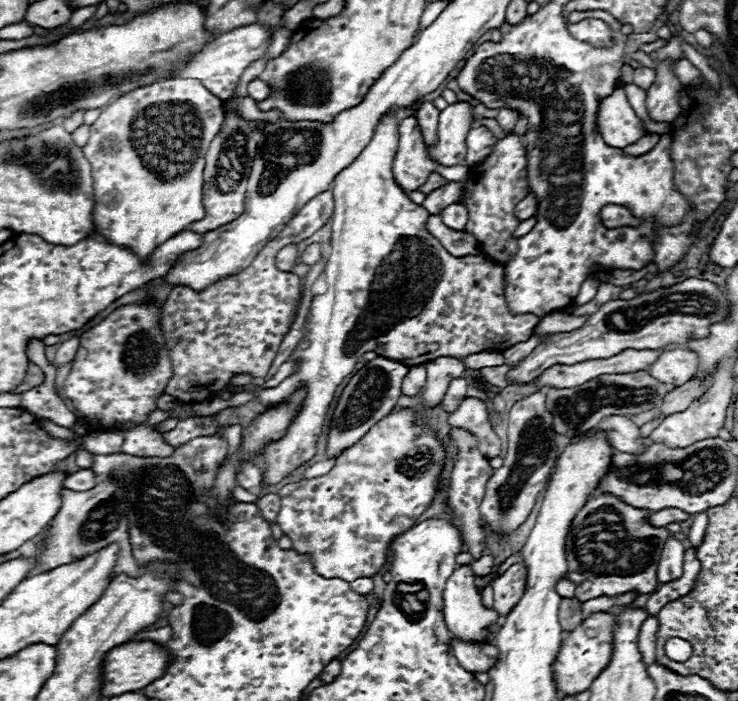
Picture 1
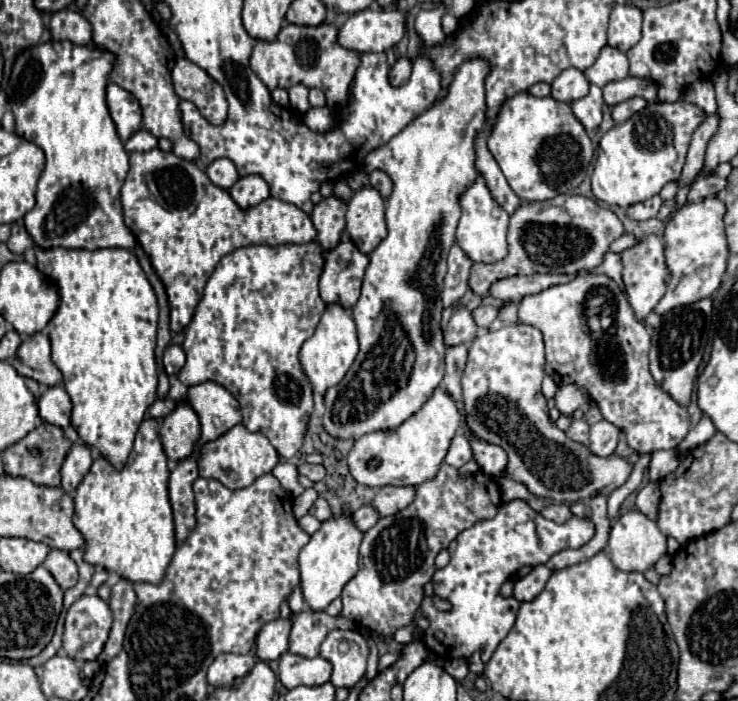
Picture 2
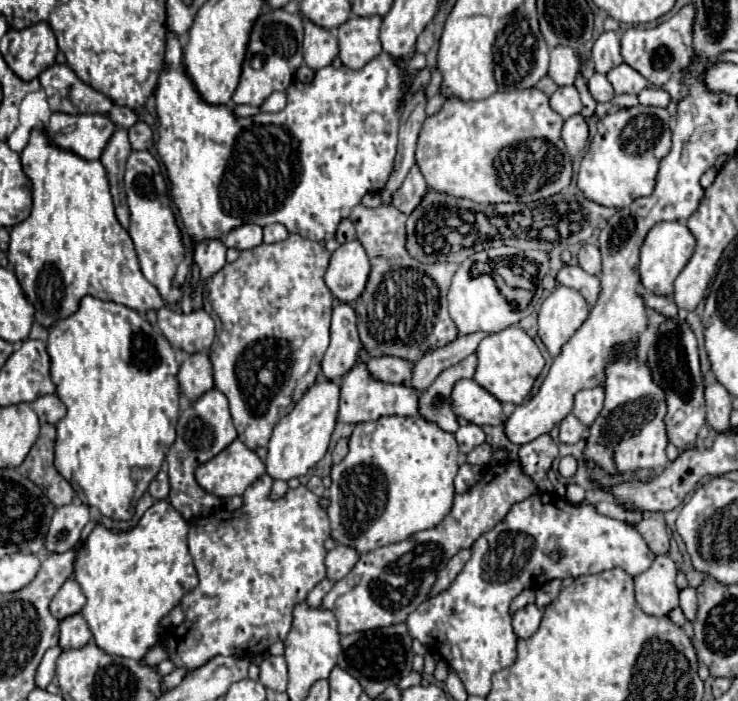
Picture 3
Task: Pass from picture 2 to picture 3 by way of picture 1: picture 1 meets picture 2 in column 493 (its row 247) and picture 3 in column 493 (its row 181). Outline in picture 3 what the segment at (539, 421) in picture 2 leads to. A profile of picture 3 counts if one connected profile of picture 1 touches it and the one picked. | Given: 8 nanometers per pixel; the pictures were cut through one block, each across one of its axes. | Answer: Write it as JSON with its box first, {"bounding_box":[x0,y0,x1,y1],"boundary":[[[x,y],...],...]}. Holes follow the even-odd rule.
{"bounding_box":[474,324,544,404],"boundary":[[[518,324],[510,326],[502,332],[496,332],[496,334],[488,334],[480,342],[476,356],[478,356],[478,368],[476,368],[474,380],[482,388],[486,388],[492,396],[496,396],[502,404],[506,404],[506,402],[522,404],[524,398],[530,394],[534,380],[538,378],[538,374],[544,368],[544,358],[542,358],[538,346]]]}

